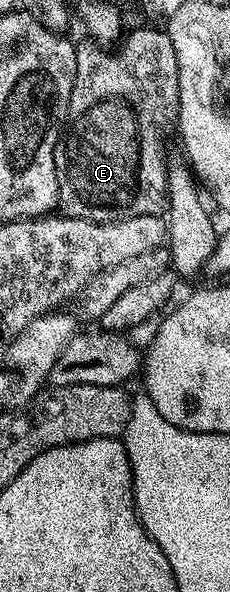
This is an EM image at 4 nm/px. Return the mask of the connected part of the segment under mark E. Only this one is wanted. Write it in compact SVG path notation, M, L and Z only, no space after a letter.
M145 26L128 34L129 31L112 48L92 40L77 46L67 125L55 148L57 201L60 213L66 218L117 222L131 216L166 213L167 157L161 137L177 120L179 68L175 64L175 44L171 44L171 36L165 28L152 30Z

